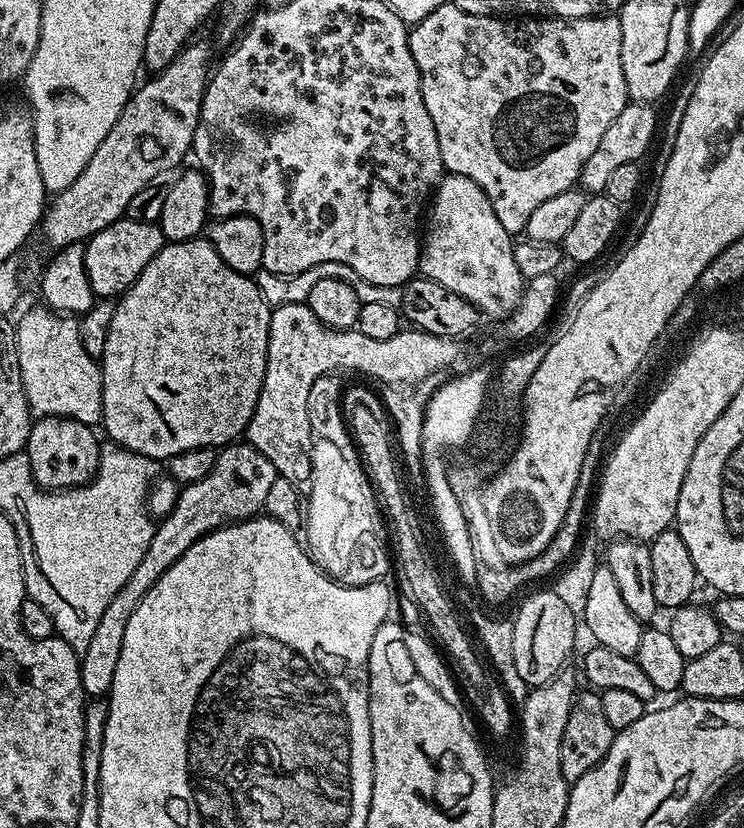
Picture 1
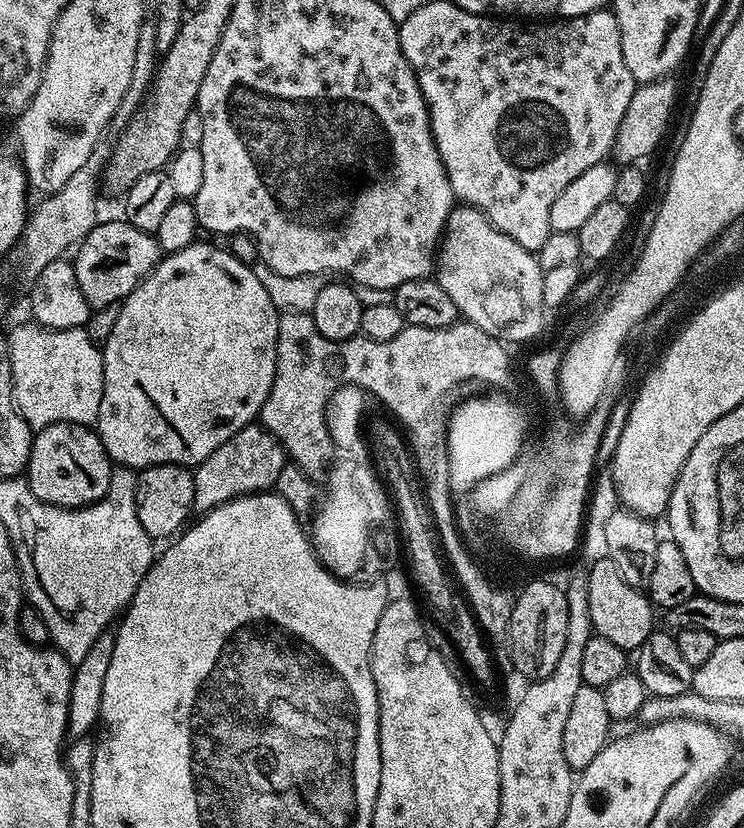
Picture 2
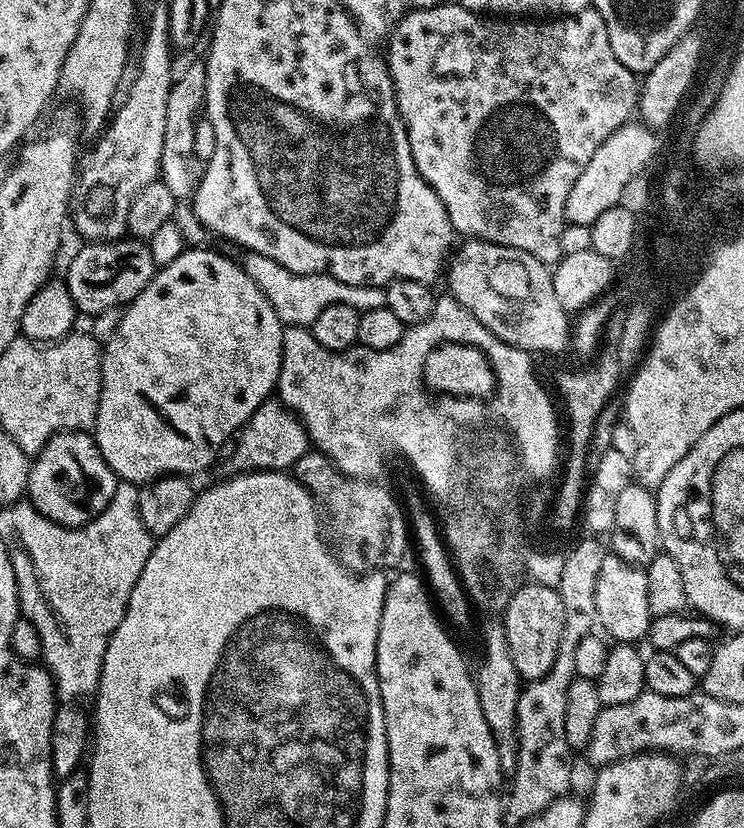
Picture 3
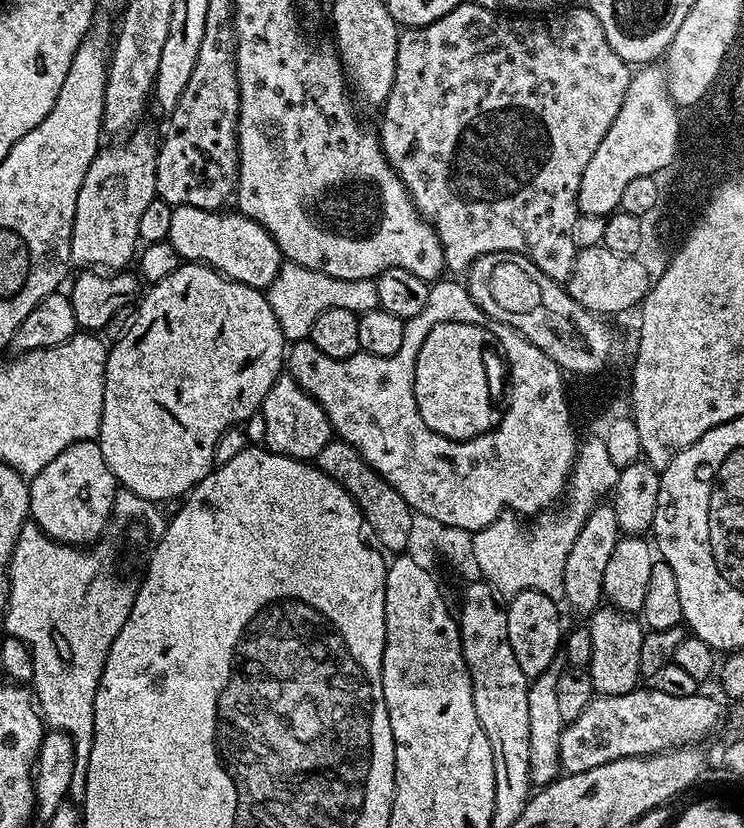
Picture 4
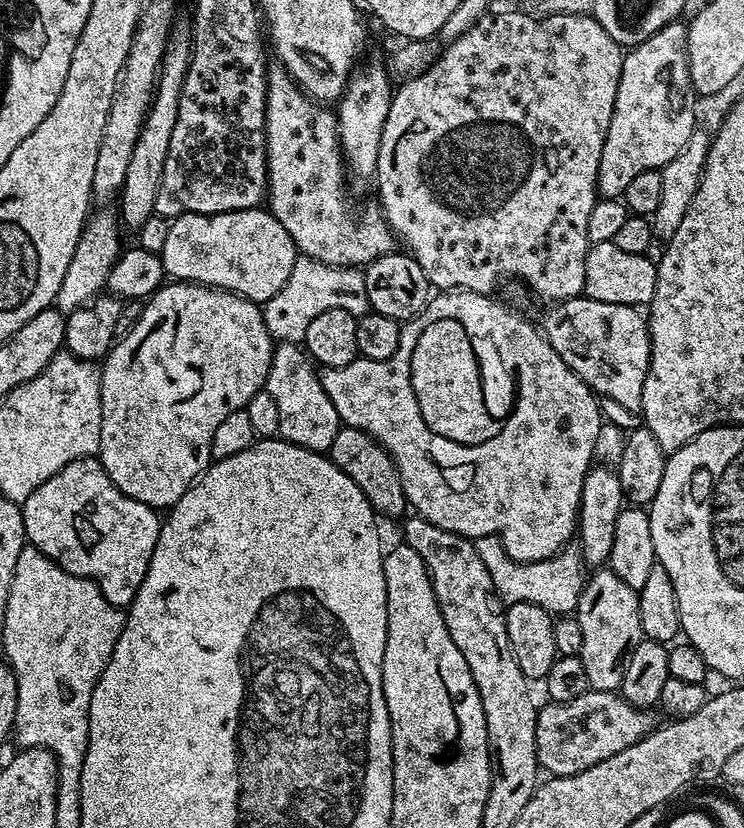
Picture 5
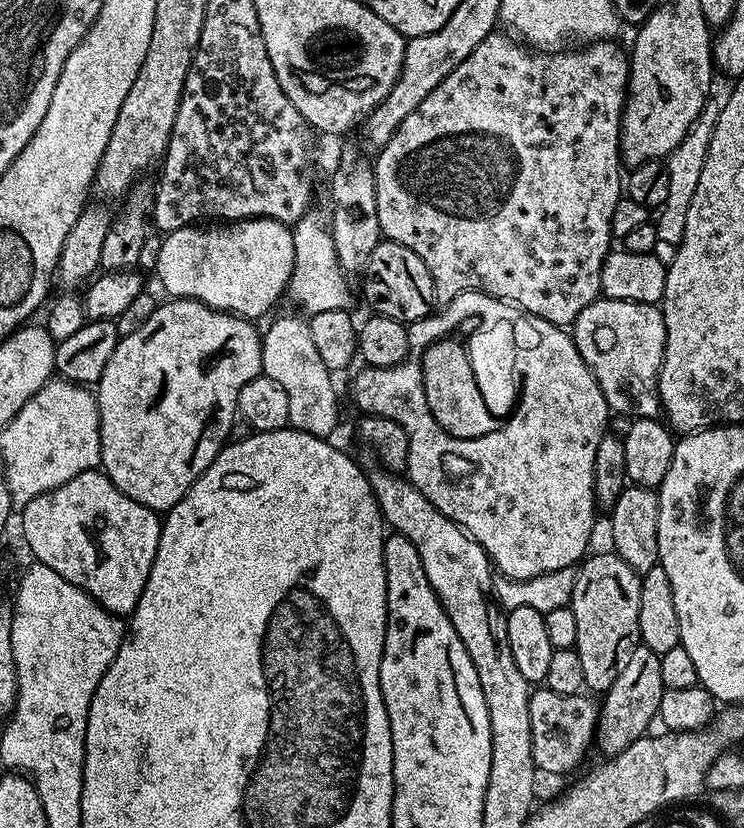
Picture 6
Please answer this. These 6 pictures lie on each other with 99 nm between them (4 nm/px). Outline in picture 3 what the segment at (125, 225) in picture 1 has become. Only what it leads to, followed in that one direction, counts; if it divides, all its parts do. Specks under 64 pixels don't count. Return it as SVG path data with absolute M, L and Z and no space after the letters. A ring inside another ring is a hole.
M121 238L103 242L84 242L68 264L66 283L70 298L74 298L77 313L91 318L111 308L123 309L131 304L156 275L158 266L147 243L140 239Z

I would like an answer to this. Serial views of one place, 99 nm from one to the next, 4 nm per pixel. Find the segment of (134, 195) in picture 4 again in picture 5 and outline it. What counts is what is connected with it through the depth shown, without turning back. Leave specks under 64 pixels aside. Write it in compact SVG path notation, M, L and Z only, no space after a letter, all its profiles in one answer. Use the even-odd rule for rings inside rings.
M93 211L90 218L84 221L74 258L70 258L70 266L66 266L66 278L62 278L62 286L58 286L54 301L55 307L61 312L67 314L84 304L90 304L105 291L110 270L122 251L120 232L122 233L122 224L115 211Z

